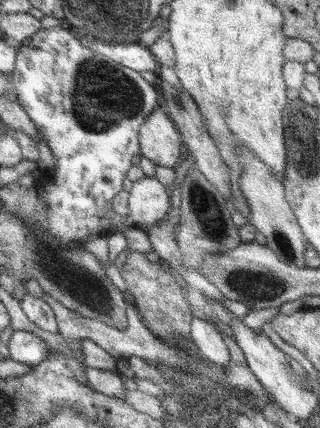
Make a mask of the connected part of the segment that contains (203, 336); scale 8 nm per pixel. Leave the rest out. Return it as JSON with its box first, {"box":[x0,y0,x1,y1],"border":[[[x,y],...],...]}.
{"box":[186,317,230,368],"border":[[[193,317],[190,325],[186,341],[196,346],[196,357],[215,366],[227,368],[230,363],[227,347],[213,324]]]}

